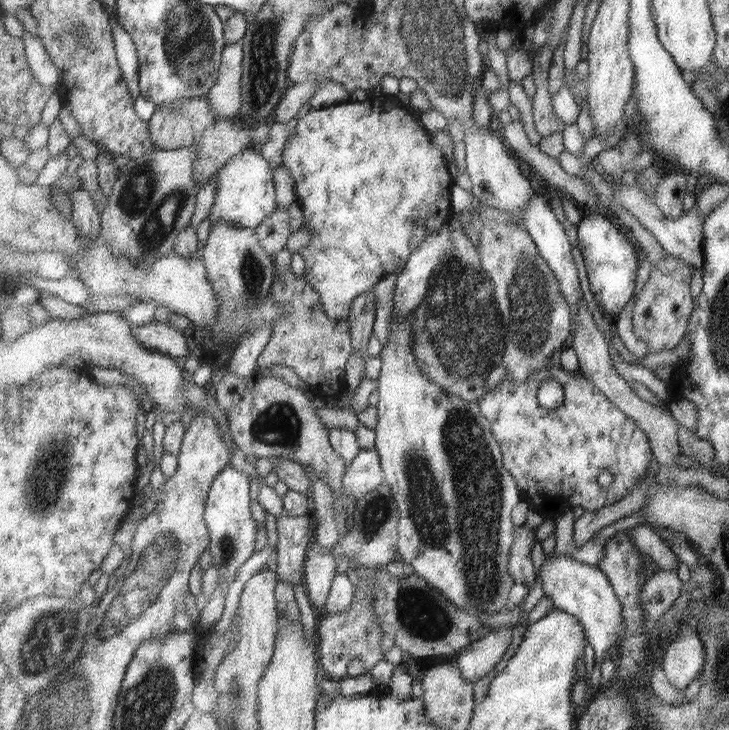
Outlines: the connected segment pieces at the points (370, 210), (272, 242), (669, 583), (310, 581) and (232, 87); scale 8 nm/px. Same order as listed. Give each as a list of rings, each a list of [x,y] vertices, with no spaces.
[[[389,96],[385,104],[377,98],[365,101],[344,101],[331,104],[319,110],[311,109],[311,112],[297,120],[294,135],[285,142],[282,150],[284,166],[288,168],[295,180],[295,192],[297,192],[297,202],[304,215],[301,229],[309,231],[311,239],[306,248],[300,250],[305,263],[304,278],[320,293],[325,312],[335,320],[347,320],[350,317],[351,308],[354,301],[361,294],[371,294],[375,284],[385,279],[388,275],[399,274],[405,269],[410,257],[417,248],[420,248],[429,236],[445,228],[451,222],[455,213],[452,204],[452,187],[454,186],[453,176],[447,167],[447,158],[444,152],[433,141],[431,133],[421,124],[421,114],[414,108],[401,103],[396,96]]]
[[[278,207],[264,224],[254,229],[261,246],[269,255],[275,256],[285,249],[285,244],[291,236],[289,218],[291,216],[287,212],[287,207]]]
[[[660,568],[647,579],[641,591],[641,608],[645,616],[656,621],[667,614],[668,608],[681,596],[684,581],[675,570]]]
[[[313,541],[304,566],[304,588],[312,606],[326,606],[337,573],[335,556],[329,549]]]
[[[243,41],[226,45],[222,55],[219,79],[208,94],[209,104],[219,118],[233,120],[240,116],[243,104],[241,81],[244,64]]]

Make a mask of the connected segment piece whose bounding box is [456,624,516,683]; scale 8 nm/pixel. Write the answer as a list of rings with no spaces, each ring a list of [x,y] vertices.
[[[515,625],[495,628],[477,642],[470,644],[465,651],[460,651],[456,665],[463,672],[465,680],[479,682],[503,660],[511,646]]]

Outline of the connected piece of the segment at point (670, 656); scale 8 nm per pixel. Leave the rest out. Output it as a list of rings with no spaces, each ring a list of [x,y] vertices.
[[[685,625],[665,649],[662,660],[668,679],[675,688],[685,688],[697,680],[705,668],[705,645],[695,626]]]

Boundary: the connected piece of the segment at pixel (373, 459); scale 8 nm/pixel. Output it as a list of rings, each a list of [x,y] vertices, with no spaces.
[[[376,448],[362,449],[359,456],[347,467],[343,477],[344,504],[358,503],[367,493],[386,482],[380,454]]]

